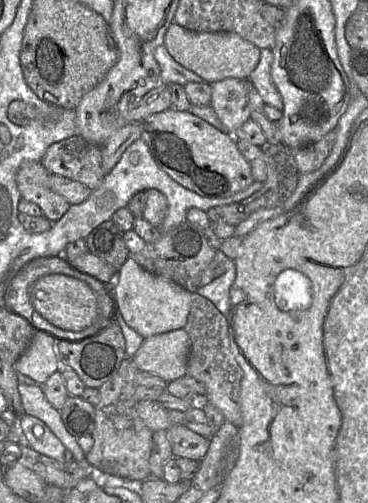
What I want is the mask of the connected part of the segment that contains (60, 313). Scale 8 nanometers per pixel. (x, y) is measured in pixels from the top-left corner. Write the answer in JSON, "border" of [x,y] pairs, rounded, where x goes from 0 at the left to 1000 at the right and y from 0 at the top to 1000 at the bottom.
{"border":[[[174,545],[111,551],[90,567],[82,596],[92,616],[141,646],[179,658],[223,658],[264,630],[264,600],[250,575],[231,561]]]}

